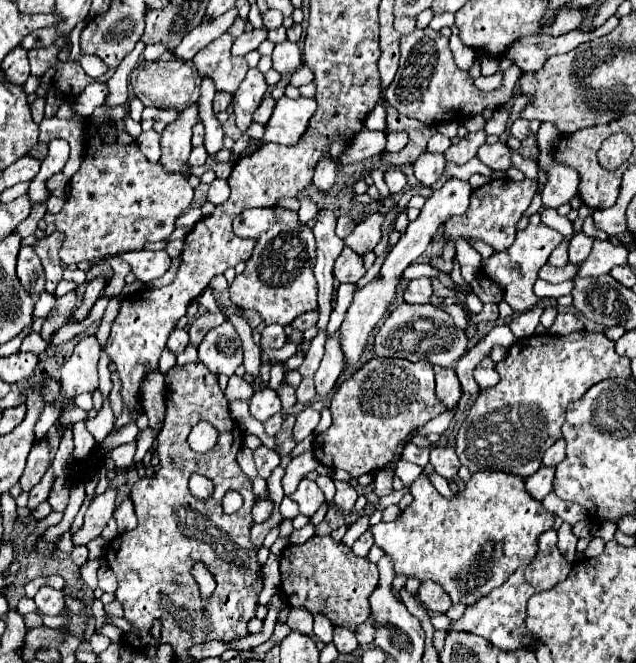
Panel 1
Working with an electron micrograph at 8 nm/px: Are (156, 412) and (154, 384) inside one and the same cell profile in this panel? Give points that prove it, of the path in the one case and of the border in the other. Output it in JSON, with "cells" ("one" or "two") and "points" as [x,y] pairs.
{"cells":"one","points":[[157,398]]}

